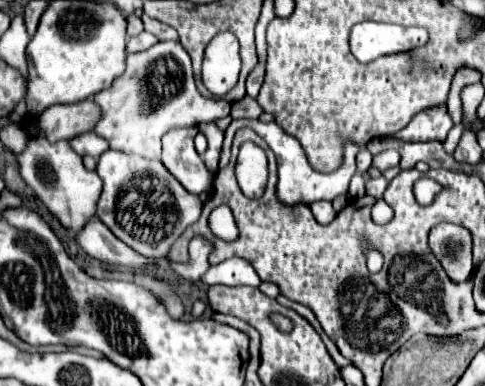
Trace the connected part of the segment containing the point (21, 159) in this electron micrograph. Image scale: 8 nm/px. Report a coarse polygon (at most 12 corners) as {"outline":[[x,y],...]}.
{"outline":[[38,117],[16,155],[20,175],[62,227],[96,217],[102,181],[70,141],[48,143]]}

